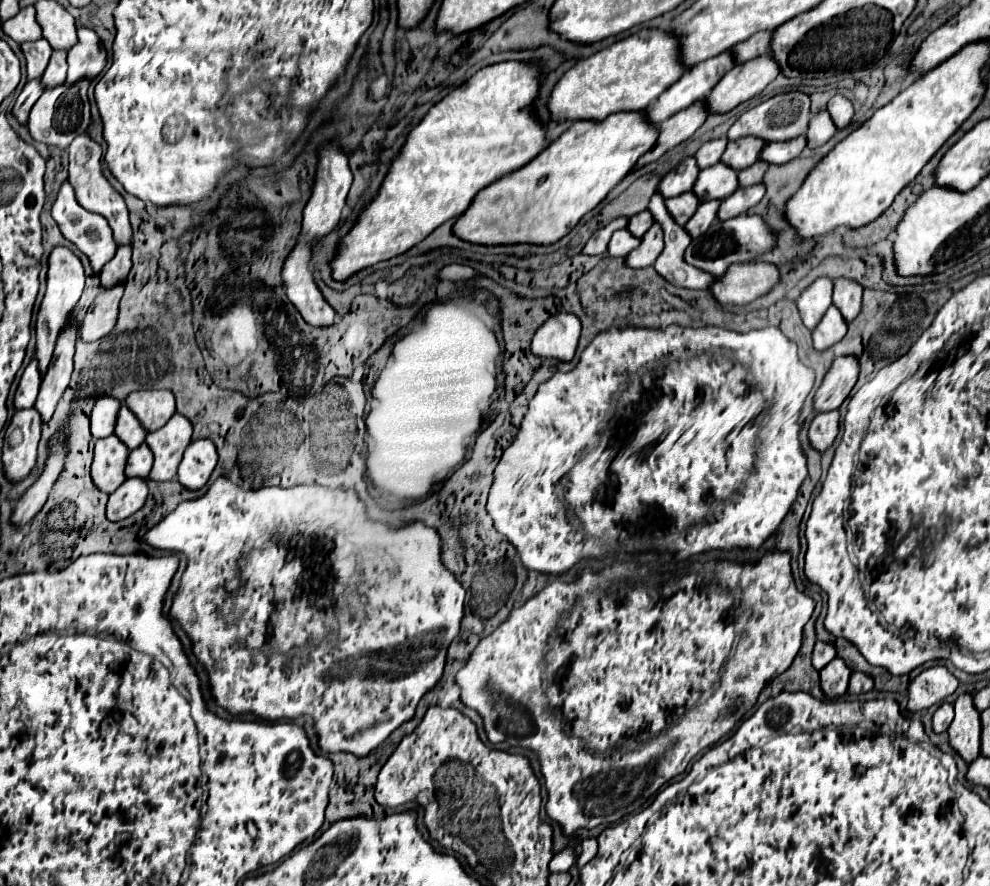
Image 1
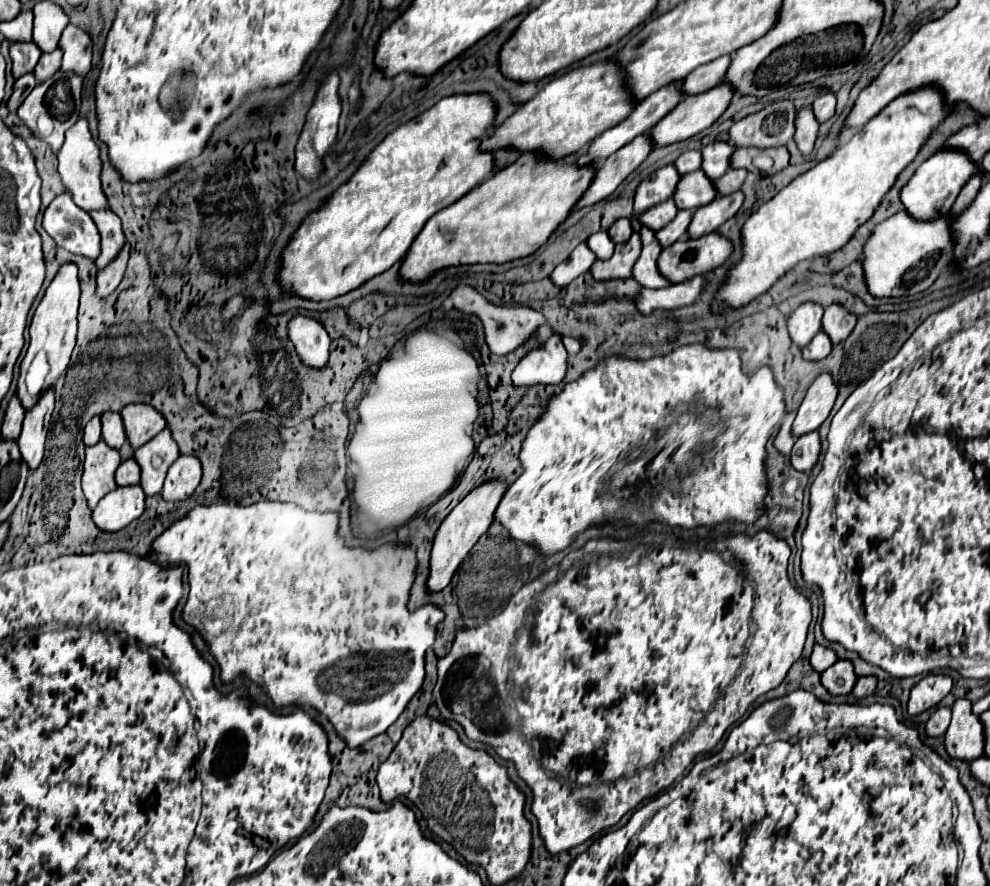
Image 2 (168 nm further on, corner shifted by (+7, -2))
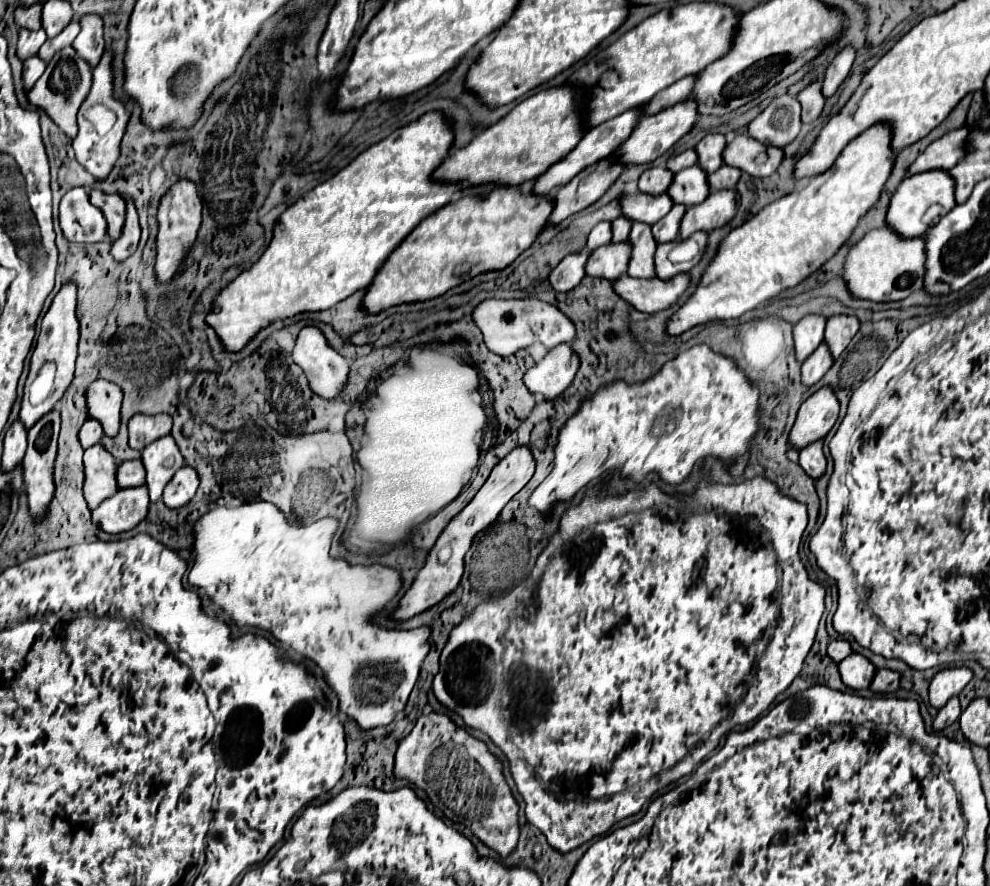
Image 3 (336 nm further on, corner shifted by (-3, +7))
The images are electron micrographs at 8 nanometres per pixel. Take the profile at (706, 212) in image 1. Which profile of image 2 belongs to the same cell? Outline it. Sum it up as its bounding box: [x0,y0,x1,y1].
[656,210,694,248]

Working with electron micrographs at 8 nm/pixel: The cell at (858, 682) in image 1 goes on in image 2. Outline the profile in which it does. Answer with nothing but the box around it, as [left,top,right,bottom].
[852,676,876,698]

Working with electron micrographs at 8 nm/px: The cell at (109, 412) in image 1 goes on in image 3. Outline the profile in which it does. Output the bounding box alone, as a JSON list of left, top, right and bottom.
[78,419,104,449]

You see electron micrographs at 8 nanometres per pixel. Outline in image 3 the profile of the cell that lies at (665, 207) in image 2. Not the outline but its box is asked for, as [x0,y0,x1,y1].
[618,193,672,225]

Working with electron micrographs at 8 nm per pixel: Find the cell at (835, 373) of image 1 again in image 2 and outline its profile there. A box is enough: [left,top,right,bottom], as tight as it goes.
[792,374,838,436]

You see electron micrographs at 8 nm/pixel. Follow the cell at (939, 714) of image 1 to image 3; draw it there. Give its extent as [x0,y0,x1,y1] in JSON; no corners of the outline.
[934,697,960,731]

